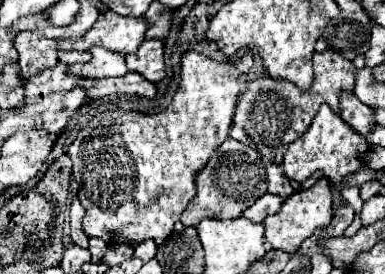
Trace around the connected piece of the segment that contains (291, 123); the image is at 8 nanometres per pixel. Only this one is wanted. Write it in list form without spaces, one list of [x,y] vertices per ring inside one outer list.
[[[333,50],[315,52],[313,54],[313,84],[309,90],[301,90],[293,82],[275,80],[269,74],[261,74],[251,80],[241,92],[237,102],[237,110],[233,112],[233,122],[241,126],[255,144],[265,146],[287,146],[297,140],[313,122],[319,106],[327,102],[335,112],[339,110],[339,92],[353,90],[355,84],[355,66],[341,58],[341,54]]]

